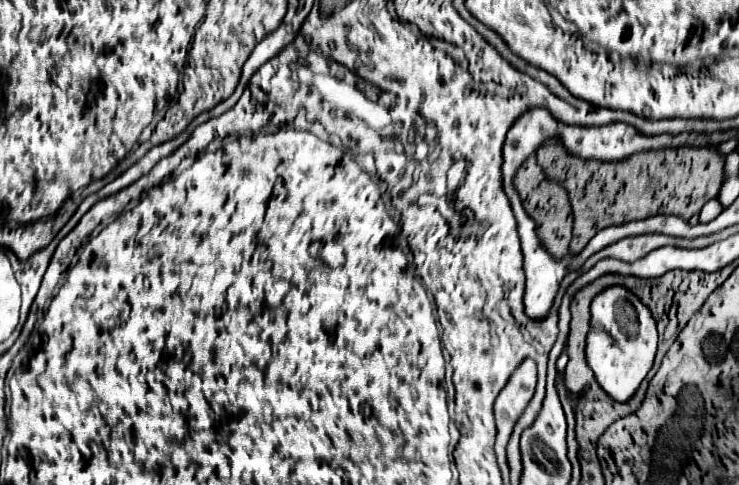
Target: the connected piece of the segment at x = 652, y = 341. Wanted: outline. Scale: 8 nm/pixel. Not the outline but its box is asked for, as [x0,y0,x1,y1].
[585,284,659,402]

